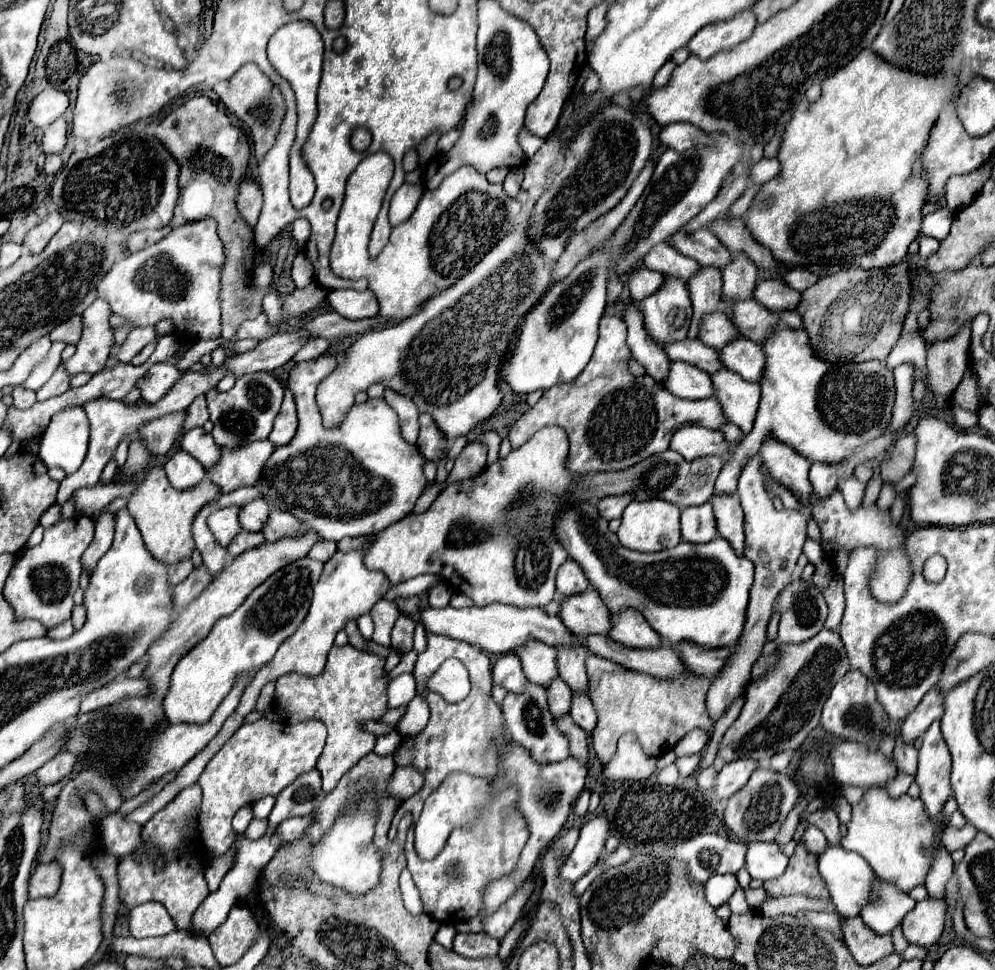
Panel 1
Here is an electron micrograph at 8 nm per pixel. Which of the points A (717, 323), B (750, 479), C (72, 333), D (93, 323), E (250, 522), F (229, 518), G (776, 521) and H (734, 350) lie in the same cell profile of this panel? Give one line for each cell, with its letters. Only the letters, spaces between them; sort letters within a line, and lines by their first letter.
A
B G
C
D
E
F
H

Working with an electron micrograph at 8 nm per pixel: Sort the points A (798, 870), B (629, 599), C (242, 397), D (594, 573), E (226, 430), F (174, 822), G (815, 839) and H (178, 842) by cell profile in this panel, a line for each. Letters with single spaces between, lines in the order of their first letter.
A
B D
C E
F H
G

